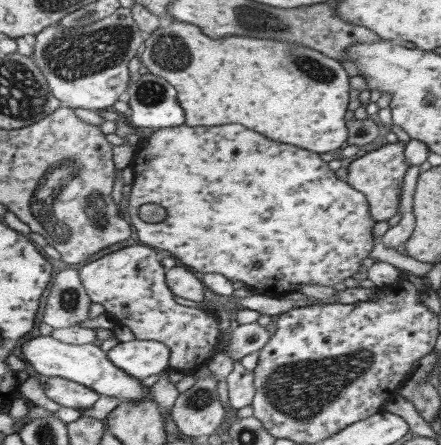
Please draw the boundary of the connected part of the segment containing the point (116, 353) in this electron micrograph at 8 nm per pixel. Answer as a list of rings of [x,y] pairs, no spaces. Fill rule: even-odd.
[[[133,339],[119,341],[105,356],[115,368],[141,380],[168,368],[169,349],[163,343],[154,340]]]

